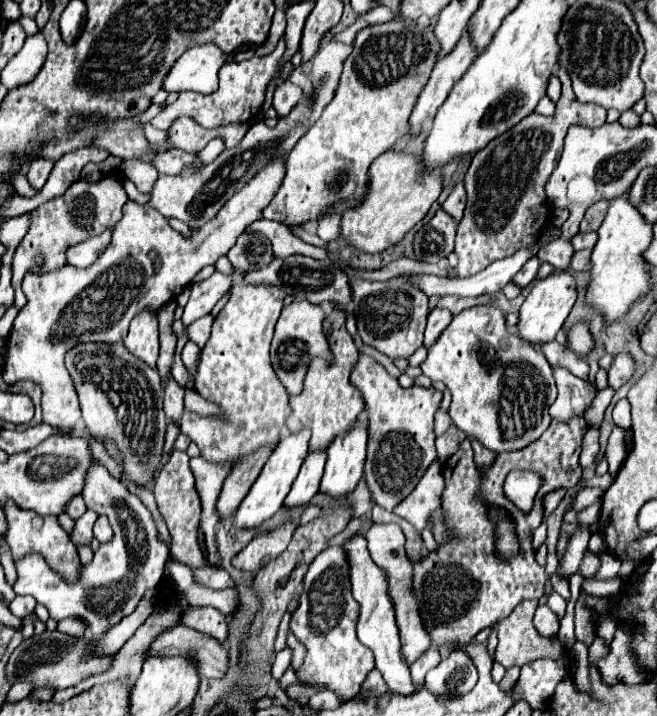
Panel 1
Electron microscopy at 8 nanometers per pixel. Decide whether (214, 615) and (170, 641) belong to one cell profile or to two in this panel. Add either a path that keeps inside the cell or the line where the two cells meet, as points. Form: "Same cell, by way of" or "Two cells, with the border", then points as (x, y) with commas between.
Two cells, with the border (179, 624), (187, 625), (192, 629), (196, 629), (196, 631), (200, 631), (200, 633), (210, 634), (214, 639), (224, 644)

